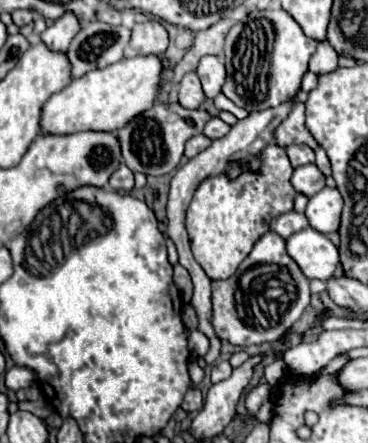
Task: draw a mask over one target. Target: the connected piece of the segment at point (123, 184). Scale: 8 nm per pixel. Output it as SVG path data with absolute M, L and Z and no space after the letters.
M122 163L120 169L116 169L116 173L112 173L110 177L110 187L114 191L122 191L122 193L128 193L134 189L134 173Z

